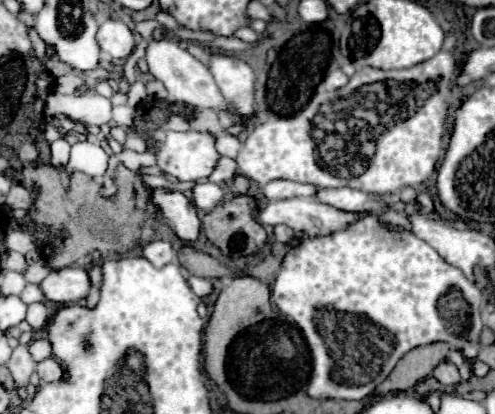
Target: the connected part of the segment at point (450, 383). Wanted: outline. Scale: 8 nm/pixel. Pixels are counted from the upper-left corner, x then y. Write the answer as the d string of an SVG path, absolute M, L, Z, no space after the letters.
M442 361L440 365L434 367L434 373L432 373L444 387L454 387L460 383L460 373L458 373L458 367L450 361Z

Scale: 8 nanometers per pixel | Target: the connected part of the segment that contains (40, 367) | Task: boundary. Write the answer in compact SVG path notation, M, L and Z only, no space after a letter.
M52 357L40 361L40 363L36 365L36 373L38 373L40 381L58 381L58 379L64 375L62 367L60 367L60 365L56 363L56 359L52 359Z

